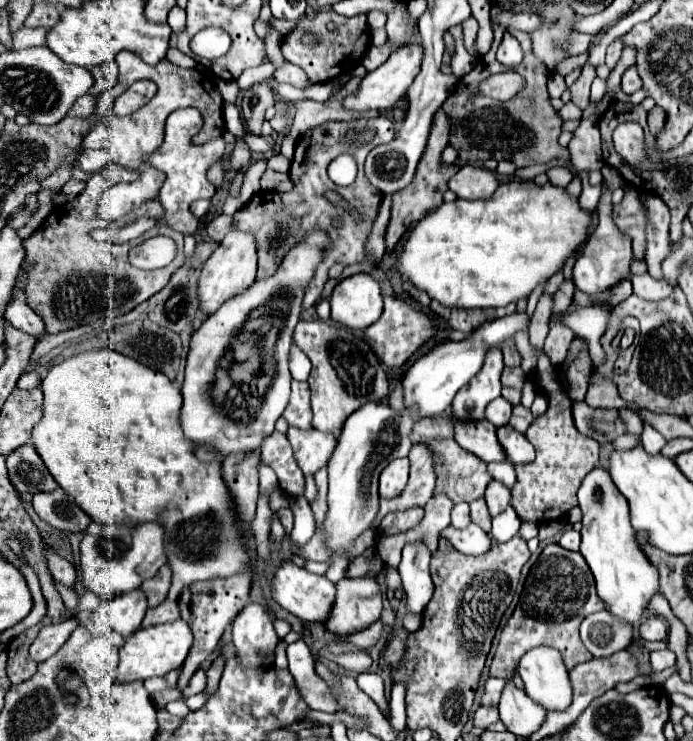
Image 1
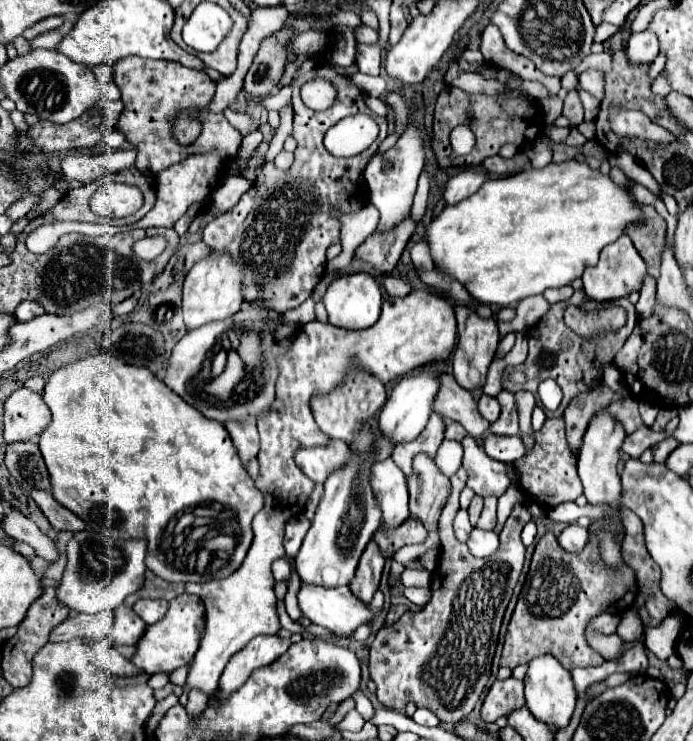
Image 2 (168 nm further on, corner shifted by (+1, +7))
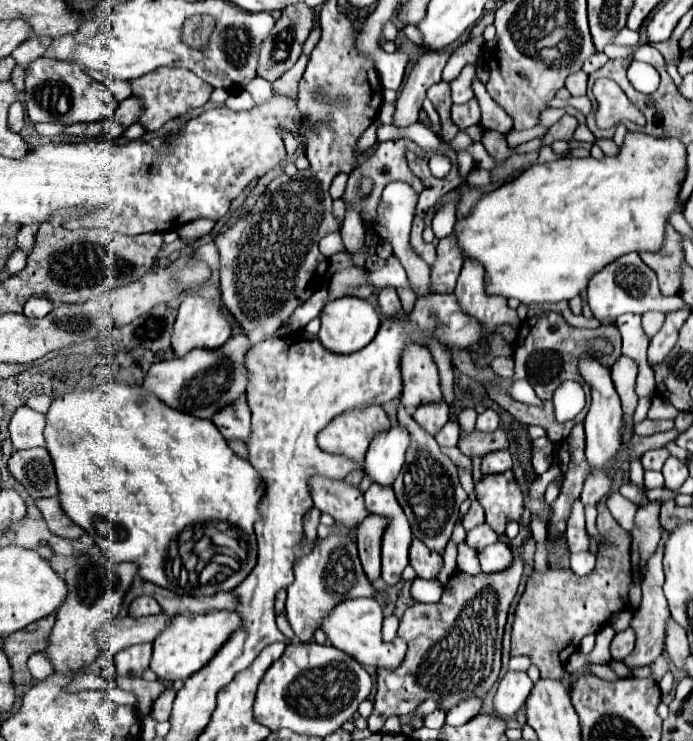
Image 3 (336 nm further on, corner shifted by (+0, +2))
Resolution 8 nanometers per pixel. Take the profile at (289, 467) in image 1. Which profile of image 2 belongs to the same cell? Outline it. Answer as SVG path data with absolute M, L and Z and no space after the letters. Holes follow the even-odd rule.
M413 290L403 298L387 298L382 304L379 320L365 330L345 330L315 320L299 328L287 354L275 346L277 362L281 366L281 374L276 382L276 398L271 405L269 418L257 420L261 436L257 460L261 464L261 474L255 484L265 496L265 506L253 518L253 544L239 570L221 580L185 584L185 592L197 594L207 610L205 636L189 666L189 688L201 688L213 696L229 658L253 636L275 634L279 630L271 562L283 556L285 524L295 514L303 512L303 506L313 490L313 482L297 468L293 454L301 446L325 444L329 440L313 420L310 408L313 394L333 390L333 386L337 386L345 376L347 366L353 362L365 366L365 370L387 384L389 380L409 374L421 364L447 358L455 346L455 336L457 322L451 302L425 290Z

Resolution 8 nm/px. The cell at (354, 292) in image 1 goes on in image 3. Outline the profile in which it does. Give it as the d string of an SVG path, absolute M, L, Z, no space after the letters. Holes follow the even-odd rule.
M336 299L334 303L328 303L320 313L322 327L318 331L318 339L324 349L336 355L350 355L360 349L364 349L376 335L380 325L380 315L376 307L370 301L364 299Z

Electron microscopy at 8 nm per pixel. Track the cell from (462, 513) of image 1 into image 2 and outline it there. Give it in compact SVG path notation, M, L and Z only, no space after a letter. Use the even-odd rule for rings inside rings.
M461 508L455 516L455 522L453 522L453 528L455 528L455 536L457 540L465 542L465 538L469 536L469 530L471 530L471 524L469 524L469 514L465 508Z

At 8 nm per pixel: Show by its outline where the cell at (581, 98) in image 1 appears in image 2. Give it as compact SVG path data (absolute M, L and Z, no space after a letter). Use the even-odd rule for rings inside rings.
M577 88L569 90L569 94L567 94L567 98L565 98L563 116L567 116L573 126L579 126L579 124L583 122L583 104L581 104L581 100L579 100L579 90L577 90Z

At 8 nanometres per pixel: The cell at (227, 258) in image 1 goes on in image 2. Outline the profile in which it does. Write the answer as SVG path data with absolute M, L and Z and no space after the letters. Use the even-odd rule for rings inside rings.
M227 250L211 252L193 266L183 284L183 316L187 330L195 330L205 322L221 320L235 314L243 304L243 268Z

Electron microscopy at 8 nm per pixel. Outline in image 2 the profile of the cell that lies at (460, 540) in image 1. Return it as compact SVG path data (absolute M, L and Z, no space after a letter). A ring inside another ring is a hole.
M473 528L469 538L467 538L467 546L471 550L473 556L477 558L487 558L491 556L497 546L499 546L499 538L493 530L481 530L481 528Z

